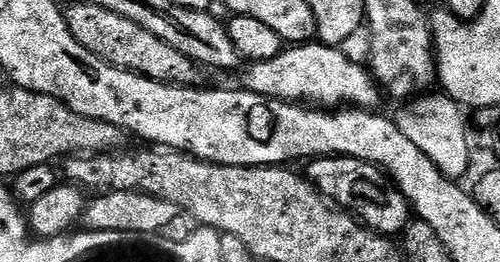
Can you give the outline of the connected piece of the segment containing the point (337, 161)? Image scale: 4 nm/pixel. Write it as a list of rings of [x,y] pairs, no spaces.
[[[340,155],[319,157],[310,160],[308,165],[307,179],[319,190],[322,197],[334,206],[352,213],[371,232],[393,239],[403,234],[410,225],[410,203],[381,166]]]

